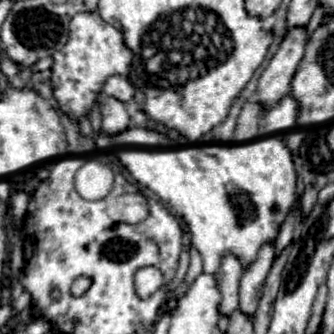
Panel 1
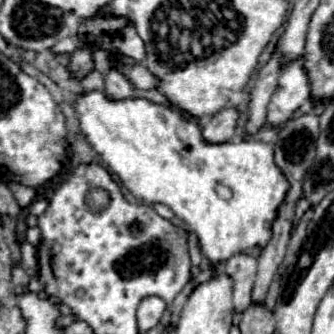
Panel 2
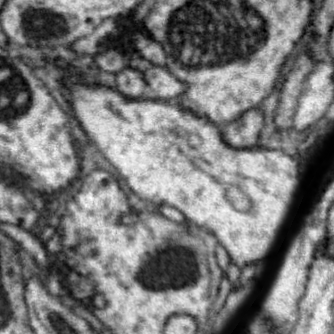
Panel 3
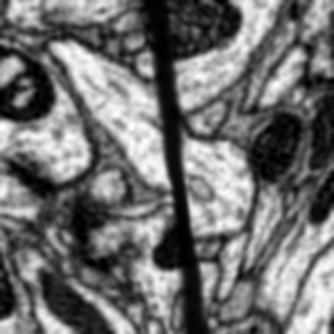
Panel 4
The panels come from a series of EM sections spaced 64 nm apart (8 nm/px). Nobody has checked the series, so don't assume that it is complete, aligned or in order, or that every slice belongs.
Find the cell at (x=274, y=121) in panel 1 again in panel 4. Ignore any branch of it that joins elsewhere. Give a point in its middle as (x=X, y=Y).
(x=291, y=71)

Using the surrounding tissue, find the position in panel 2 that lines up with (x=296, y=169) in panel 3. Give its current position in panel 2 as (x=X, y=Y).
(x=270, y=154)

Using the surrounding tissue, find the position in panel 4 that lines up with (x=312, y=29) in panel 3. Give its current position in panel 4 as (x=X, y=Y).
(x=280, y=20)

